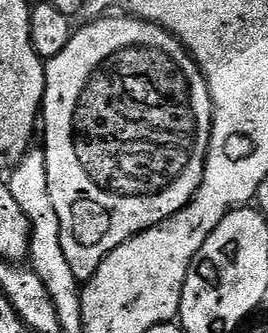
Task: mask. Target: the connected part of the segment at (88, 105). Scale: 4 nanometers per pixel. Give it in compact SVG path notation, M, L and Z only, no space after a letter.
M98 17L87 27L79 26L75 30L72 41L68 41L68 49L64 49L64 53L56 53L56 57L46 63L46 96L42 99L42 110L40 112L41 122L46 123L46 152L44 158L46 160L46 168L48 169L48 181L50 196L52 197L52 205L56 205L56 215L62 223L62 230L68 236L69 241L63 242L64 257L68 257L68 265L72 265L72 273L79 281L88 281L98 271L98 267L104 261L104 257L108 253L112 253L112 249L116 249L120 245L124 245L132 237L136 237L140 233L144 233L148 229L152 229L156 225L160 225L168 217L172 217L176 213L180 213L180 209L184 209L192 201L192 197L200 189L202 178L204 177L204 169L206 168L206 154L210 148L210 129L214 126L214 103L210 99L210 86L206 84L206 76L202 73L202 68L194 59L194 56L187 51L186 46L181 43L178 36L173 31L167 31L164 27L159 27L157 23L150 23L147 19L139 19L137 17L118 17L122 19L110 19L111 17Z

